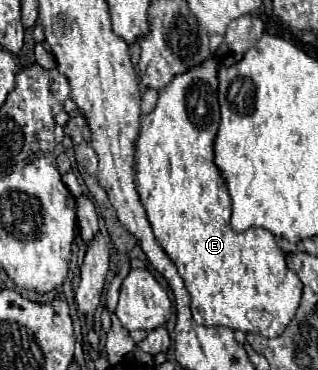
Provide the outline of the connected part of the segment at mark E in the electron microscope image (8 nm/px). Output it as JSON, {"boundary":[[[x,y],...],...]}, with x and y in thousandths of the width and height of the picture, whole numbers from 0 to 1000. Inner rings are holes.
{"boundary":[[[654,154],[648,165],[635,165],[629,176],[591,186],[585,197],[553,203],[522,235],[503,241],[497,251],[497,278],[484,289],[478,305],[465,305],[447,332],[440,332],[440,359],[434,376],[421,386],[421,478],[428,478],[428,516],[440,527],[440,543],[459,565],[465,597],[478,608],[478,624],[491,635],[491,651],[503,657],[503,668],[522,678],[522,689],[547,705],[547,716],[560,722],[566,749],[579,754],[579,770],[604,803],[597,835],[604,835],[604,857],[616,873],[642,878],[642,884],[723,884],[730,895],[755,889],[767,900],[792,895],[792,900],[818,900],[830,911],[874,911],[899,878],[918,868],[918,857],[931,851],[931,835],[943,824],[943,803],[950,803],[950,765],[937,759],[937,749],[925,738],[912,738],[912,727],[899,722],[899,700],[893,684],[874,673],[862,635],[836,619],[780,619],[767,630],[742,630],[723,614],[723,565],[730,565],[730,543],[711,511],[711,489],[698,478],[698,462],[679,451],[673,441],[673,376],[692,343],[692,284],[686,284],[686,165],[673,154]]]}

